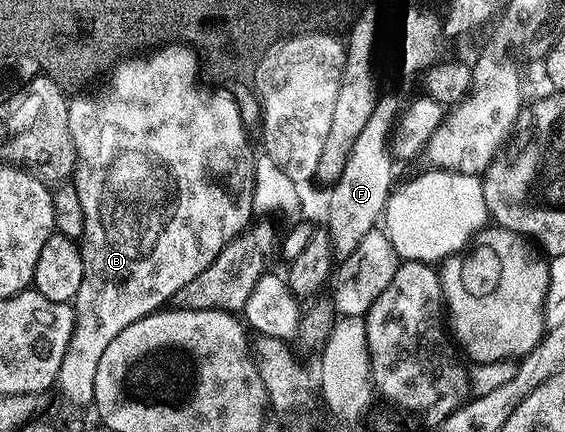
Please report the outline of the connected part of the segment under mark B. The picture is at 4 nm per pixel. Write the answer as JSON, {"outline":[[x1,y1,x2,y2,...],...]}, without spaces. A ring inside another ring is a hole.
{"outline":[[163,45,160,51,152,53,148,59,128,58,120,62,110,72,111,80,107,83,104,91,96,95,83,95,80,99,72,98,67,104,69,109,69,131,73,137,75,146,75,174,73,185,77,189,77,197,81,197,81,211,85,213,85,229,81,243,83,253,83,280,81,289,76,293,73,306,77,316,75,321,75,335,71,338,71,344,63,355,63,365,59,370,57,380,58,390,63,390,64,395,71,403,83,407,95,402,95,382,101,357,113,339,123,329,129,329,137,321,141,321,146,315,160,310,164,305,170,304,175,298,177,289,189,285,197,273,201,273,229,245,237,236,246,231,252,222,251,215,254,207,254,171,256,156,251,155,253,143,247,138,247,133,242,127,241,115,232,97,226,93,220,93,210,86,198,83,201,79,199,58,191,47,187,45]]}

